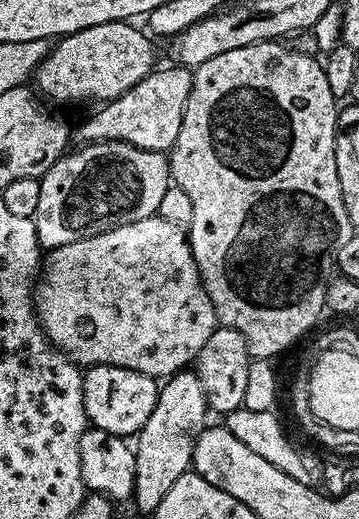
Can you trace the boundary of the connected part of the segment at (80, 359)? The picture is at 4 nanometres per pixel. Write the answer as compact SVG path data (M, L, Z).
M152 216L148 219L140 219L136 223L130 223L124 227L116 227L107 233L96 235L90 241L85 242L77 250L78 258L71 265L58 269L50 277L46 290L40 293L40 320L42 328L45 329L51 341L58 346L62 352L73 357L79 366L89 367L91 365L115 365L116 367L128 367L134 371L140 371L144 375L155 379L169 379L175 373L181 373L187 368L186 365L197 358L198 353L208 343L212 331L219 328L218 310L215 309L213 299L206 282L202 278L202 272L198 269L198 263L194 258L194 252L190 249L190 239L187 230L176 223L168 223L163 217Z

